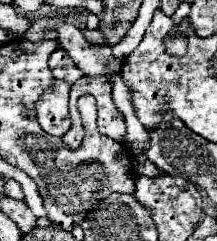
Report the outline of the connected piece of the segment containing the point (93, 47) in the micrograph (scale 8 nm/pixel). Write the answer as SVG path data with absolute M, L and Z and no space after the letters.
M37 18L31 22L31 28L29 32L25 32L25 38L31 42L39 42L49 30L57 30L57 40L61 48L71 56L71 60L87 78L103 76L111 80L115 76L115 68L121 66L121 60L111 54L111 48L87 42L79 28L75 28L65 18Z

